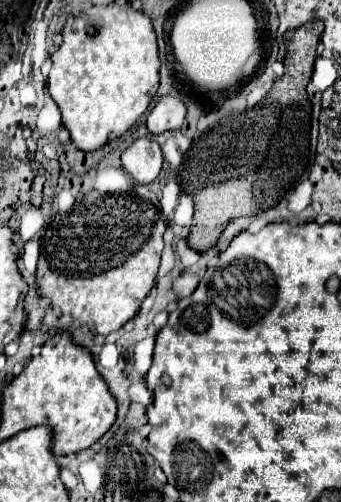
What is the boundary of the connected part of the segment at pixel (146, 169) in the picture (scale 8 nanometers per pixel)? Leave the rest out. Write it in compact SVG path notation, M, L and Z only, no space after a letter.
M152 138L134 140L122 154L122 166L138 182L152 182L162 170L162 150Z

